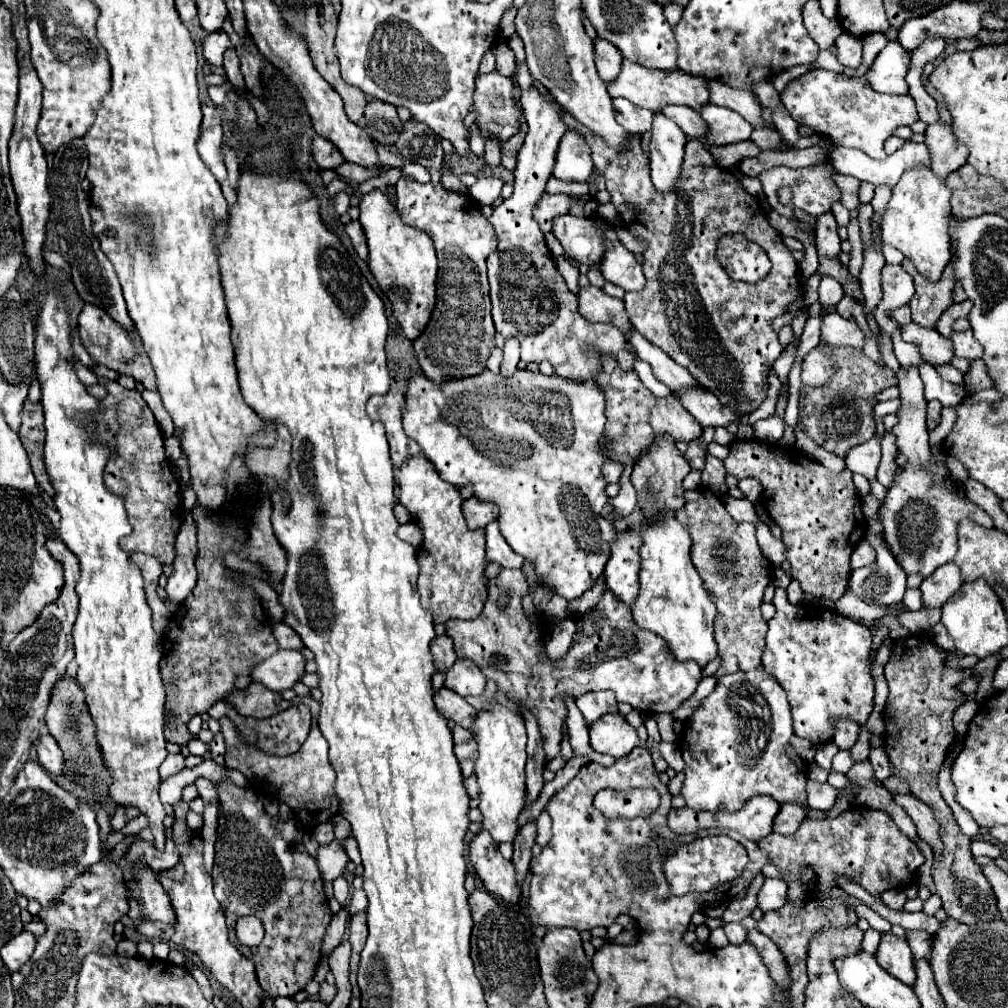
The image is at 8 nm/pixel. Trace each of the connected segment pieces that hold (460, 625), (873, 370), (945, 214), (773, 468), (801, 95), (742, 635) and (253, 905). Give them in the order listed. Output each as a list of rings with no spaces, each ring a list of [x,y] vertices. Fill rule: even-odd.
[[[502,570],[488,582],[488,600],[482,614],[474,620],[448,620],[446,634],[454,640],[458,656],[470,658],[486,678],[496,680],[496,700],[512,710],[512,700],[520,700],[536,714],[540,732],[544,732],[544,750],[548,752],[548,760],[560,754],[566,696],[576,698],[588,690],[612,690],[618,702],[628,702],[640,712],[648,710],[648,714],[660,714],[674,712],[694,694],[700,682],[700,666],[694,660],[676,660],[666,642],[636,626],[630,608],[624,608],[624,604],[620,604],[608,590],[596,606],[596,610],[602,612],[600,632],[590,638],[574,634],[568,654],[552,664],[548,656],[540,652],[540,630],[524,616],[520,598],[526,590],[528,584],[524,584],[522,570]],[[502,596],[508,598],[506,606],[498,604]]]
[[[840,348],[836,352],[836,376],[824,388],[802,388],[800,390],[800,422],[798,426],[822,448],[834,452],[838,456],[846,456],[846,452],[858,444],[868,442],[876,432],[876,422],[872,416],[872,408],[876,404],[874,396],[882,388],[894,386],[894,372],[884,366],[876,366],[868,356],[860,352],[852,352],[852,348]]]
[[[914,166],[908,168],[900,182],[892,188],[892,198],[882,216],[882,244],[894,246],[906,258],[910,258],[918,272],[938,280],[942,270],[952,258],[952,240],[948,232],[950,214],[952,214],[952,190],[946,186],[946,180],[938,176],[932,166]]]
[[[734,440],[728,448],[730,454],[724,460],[726,472],[738,480],[758,478],[764,486],[760,502],[782,528],[792,578],[814,598],[840,598],[848,584],[850,554],[866,532],[866,518],[860,510],[860,496],[852,482],[852,472],[844,468],[836,474],[796,448],[784,450],[758,440]]]
[[[812,70],[796,80],[790,80],[780,98],[798,124],[810,126],[814,132],[834,138],[840,146],[860,148],[876,160],[888,158],[884,152],[884,140],[892,136],[898,126],[910,126],[918,120],[916,104],[910,94],[880,94],[874,92],[864,78],[850,78],[828,70]]]
[[[702,486],[694,492],[686,492],[684,498],[686,504],[676,512],[676,518],[690,530],[692,562],[704,584],[708,584],[708,592],[718,610],[714,638],[722,664],[714,676],[722,678],[738,670],[752,670],[760,666],[764,650],[766,622],[760,616],[760,604],[764,588],[770,584],[772,566],[756,542],[756,526],[750,522],[734,524],[722,500],[712,490]]]
[[[222,782],[220,786],[220,820],[218,820],[218,840],[216,840],[216,858],[214,858],[214,896],[218,898],[222,912],[226,916],[226,924],[230,930],[230,942],[254,962],[256,976],[272,998],[276,996],[294,996],[304,990],[304,986],[312,980],[314,970],[322,956],[322,938],[326,926],[332,920],[332,912],[328,900],[322,890],[322,878],[316,866],[316,860],[306,852],[302,844],[302,830],[294,822],[278,822],[280,818],[272,818],[264,812],[262,798],[254,792],[254,788],[238,788],[232,782]],[[242,916],[256,916],[264,924],[264,938],[258,946],[246,948],[236,938],[236,920]]]

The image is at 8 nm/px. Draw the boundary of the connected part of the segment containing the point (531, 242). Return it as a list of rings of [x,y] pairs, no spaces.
[[[530,88],[528,92],[522,92],[522,108],[524,108],[526,120],[528,120],[528,134],[526,134],[524,146],[518,152],[518,164],[514,170],[514,176],[516,176],[514,194],[508,200],[504,200],[498,208],[494,208],[492,216],[488,218],[488,222],[494,226],[496,242],[498,242],[496,252],[492,252],[486,260],[488,262],[488,280],[490,280],[490,298],[492,298],[492,318],[494,318],[496,332],[502,334],[502,338],[516,338],[520,342],[524,362],[530,364],[530,362],[550,360],[554,366],[554,372],[558,376],[568,376],[574,380],[594,380],[602,374],[604,358],[614,358],[618,362],[618,366],[624,372],[628,372],[634,368],[636,356],[628,348],[626,334],[620,328],[616,328],[614,324],[588,322],[578,312],[576,296],[568,290],[562,274],[558,272],[554,258],[552,258],[550,250],[546,248],[544,234],[532,216],[534,204],[542,198],[544,184],[552,176],[556,150],[566,132],[566,124],[562,124],[556,106],[552,106],[550,100],[540,96],[534,88]]]

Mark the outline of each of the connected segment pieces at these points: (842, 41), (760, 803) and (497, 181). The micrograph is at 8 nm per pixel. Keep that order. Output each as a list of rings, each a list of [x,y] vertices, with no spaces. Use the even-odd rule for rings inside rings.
[[[842,32],[836,38],[838,48],[838,62],[844,68],[858,68],[862,64],[862,40],[856,40],[854,36],[848,36],[848,32]]]
[[[758,796],[744,802],[738,812],[718,812],[718,828],[730,828],[742,836],[760,842],[772,832],[772,820],[780,804],[770,796]]]
[[[494,176],[478,178],[478,182],[470,188],[470,196],[478,204],[492,204],[500,196],[502,186],[504,186],[504,180],[502,178],[494,178]]]

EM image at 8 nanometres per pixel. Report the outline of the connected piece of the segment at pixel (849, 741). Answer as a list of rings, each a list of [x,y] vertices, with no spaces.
[[[840,718],[840,720],[836,720],[834,726],[836,726],[834,738],[832,738],[834,744],[838,748],[852,748],[854,742],[856,742],[856,738],[858,738],[860,726],[854,720],[850,720],[850,718]]]

